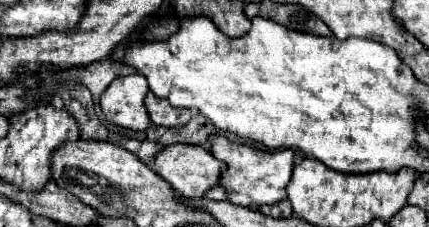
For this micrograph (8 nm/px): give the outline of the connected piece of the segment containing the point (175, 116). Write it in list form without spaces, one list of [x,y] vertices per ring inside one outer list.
[[[152,91],[146,95],[146,109],[150,113],[152,125],[164,125],[164,127],[180,127],[188,123],[192,117],[190,109],[178,109],[166,103],[166,99],[158,99]]]

